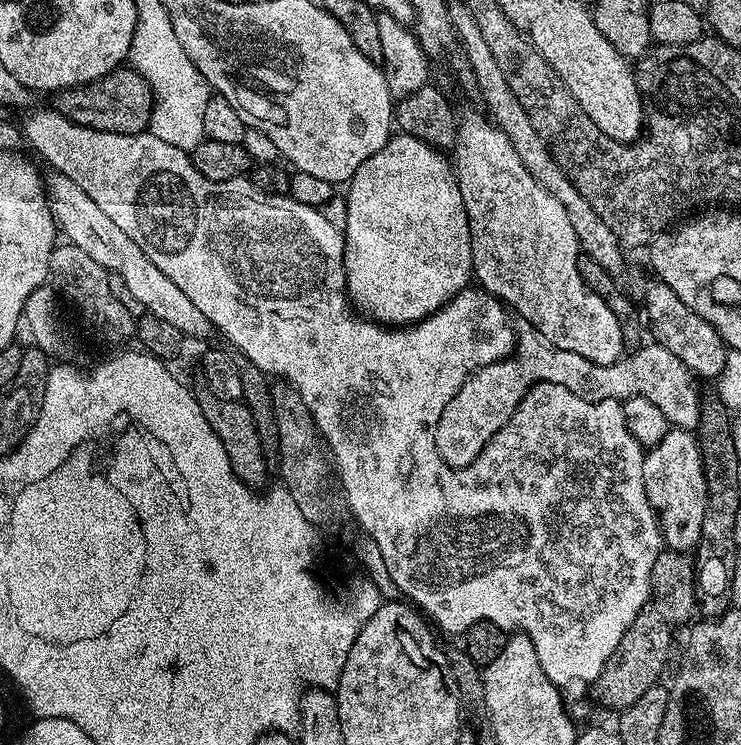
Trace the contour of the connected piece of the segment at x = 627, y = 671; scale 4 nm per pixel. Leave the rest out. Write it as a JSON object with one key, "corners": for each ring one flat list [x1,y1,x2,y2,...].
{"corners":[[645,606,634,618,626,630,622,642,610,654,604,669,594,681,596,696,608,708,623,710,636,702,646,690,658,684,664,667,668,664,668,655,672,652,672,632,668,619,655,606]]}

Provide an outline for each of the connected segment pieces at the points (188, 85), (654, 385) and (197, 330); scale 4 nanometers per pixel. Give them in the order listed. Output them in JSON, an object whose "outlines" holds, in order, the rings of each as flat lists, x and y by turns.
{"outlines":[[[140,4,138,22,134,26,134,42,130,42,127,59,152,91,152,117,148,123,148,131,154,138,162,138,162,142,170,142,170,146,178,146,191,154,204,139,204,119,206,118,206,102,210,89,206,78,190,62,186,50,182,50,182,42,174,35,174,25,170,22,170,14,166,14,166,6,158,4]],[[519,318,512,320,512,330,516,333,516,347,510,356,503,360,487,364,477,368,471,376,466,378,466,382,446,402,442,414,438,418,438,426,434,430,434,446,442,458,452,468,465,468,482,454,484,447,510,422,510,418,515,414,516,407,522,402,522,398,535,384,553,384,554,386,566,386,570,394,578,394,578,398,587,400,618,400,626,401,635,396,650,398,662,414,666,414,669,425,674,428,694,430,700,421,700,402,702,392,696,389,697,377,682,361,674,358,670,350,666,350,661,344,655,342,645,343,643,346,629,351,612,364,595,364,582,354,573,354,570,350,558,350,554,345,540,339,540,335,530,326,530,322]],[[52,170,47,174,49,175,48,186,46,182,48,211,52,213,59,235,67,243,78,246,78,250,84,251,85,254,90,254,90,258,94,258,94,262,98,262,98,266,102,266,108,273,118,274,118,278,126,282,130,294,134,294,134,298,142,302,147,315,162,318,162,322,170,322,170,326,175,326,185,338,192,339,193,336,196,340,204,340,208,335,213,335,214,329,210,318,206,318,206,314,202,314,202,310,198,310,198,306,194,306,194,302,186,298,186,293,179,286,174,286,174,282,170,282,170,278,166,278,166,274,162,274,162,270,158,270,158,266,154,266,154,262,150,262,150,258,142,254,134,238,126,235,90,199,90,194,86,194,82,186,74,186,74,182,70,182,70,178,66,178,61,172]]]}

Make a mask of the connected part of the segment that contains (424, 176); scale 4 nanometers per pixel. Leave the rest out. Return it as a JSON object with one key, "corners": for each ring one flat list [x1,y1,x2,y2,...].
{"corners":[[394,134,358,170,352,175,352,179,347,181,346,199,346,226,344,227,344,286,348,293,348,299,365,317,371,318,377,324,385,326,407,326,415,324,417,320,425,320,430,314,434,314,446,302,450,302,463,288,469,287,473,279,472,270,472,235,468,229,468,211,462,202,462,190,458,190,458,182,454,171,454,164,448,160,443,151,432,148,426,142,422,142,413,136]]}

